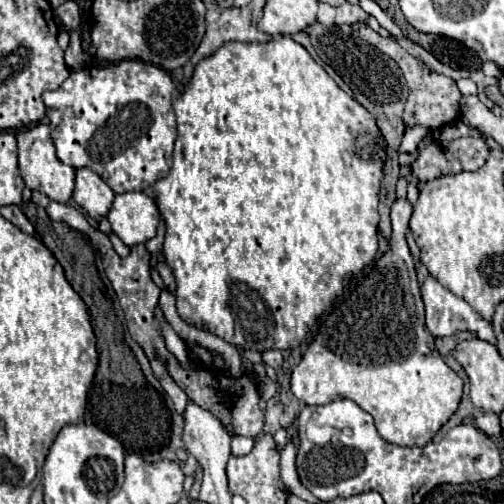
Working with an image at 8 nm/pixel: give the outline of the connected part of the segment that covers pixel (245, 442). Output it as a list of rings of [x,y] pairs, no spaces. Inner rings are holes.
[[[233,436],[231,440],[231,454],[233,456],[245,456],[251,452],[255,440],[253,438],[243,438],[243,436]]]

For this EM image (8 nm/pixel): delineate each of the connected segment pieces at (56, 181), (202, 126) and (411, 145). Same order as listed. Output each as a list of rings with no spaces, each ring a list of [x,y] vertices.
[[[35,124],[21,130],[17,134],[17,146],[19,146],[19,170],[21,170],[21,178],[25,180],[25,186],[47,194],[55,202],[67,202],[73,194],[75,168],[59,162],[51,140],[51,128],[47,124]]]
[[[277,36],[269,42],[225,42],[217,52],[213,52],[211,56],[207,56],[205,60],[201,60],[197,66],[195,66],[195,72],[185,88],[185,92],[181,94],[179,100],[173,102],[173,110],[175,110],[175,118],[177,118],[177,146],[175,146],[175,156],[173,156],[173,166],[171,166],[171,172],[167,174],[167,178],[159,180],[155,186],[153,186],[153,200],[165,220],[165,244],[163,244],[163,256],[165,256],[165,262],[167,266],[173,270],[173,276],[175,276],[175,282],[177,282],[177,312],[179,316],[189,322],[189,324],[205,324],[209,326],[209,332],[227,340],[229,344],[237,346],[237,348],[245,348],[245,350],[255,350],[255,352],[265,352],[265,350],[271,350],[271,348],[279,348],[279,350],[285,350],[285,348],[295,348],[309,332],[309,324],[313,324],[323,312],[325,308],[335,300],[337,294],[341,294],[343,290],[343,280],[347,274],[355,274],[359,270],[363,270],[365,266],[371,265],[377,255],[377,224],[379,224],[379,214],[377,214],[377,202],[379,202],[379,182],[381,182],[381,170],[383,170],[383,162],[385,162],[385,140],[373,120],[373,116],[359,104],[355,102],[353,98],[349,98],[337,84],[335,80],[311,58],[311,54],[299,46],[297,42],[293,42],[289,36]]]
[[[415,126],[415,128],[407,130],[405,136],[403,136],[403,142],[401,142],[401,150],[413,152],[413,150],[417,148],[419,140],[421,140],[425,134],[427,134],[427,128],[423,128],[423,126]]]

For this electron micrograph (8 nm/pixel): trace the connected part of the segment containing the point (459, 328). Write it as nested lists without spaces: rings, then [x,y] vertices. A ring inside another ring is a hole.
[[[433,276],[421,284],[421,296],[427,318],[427,330],[433,336],[451,336],[455,332],[473,332],[477,338],[495,344],[491,322],[473,310],[463,298],[443,288]]]

